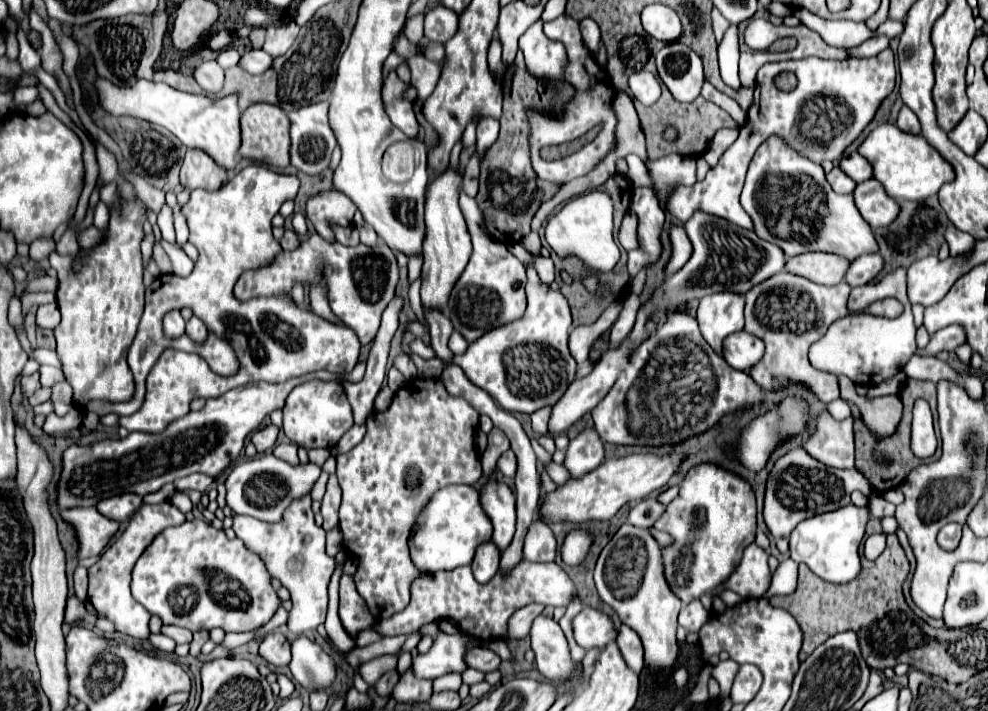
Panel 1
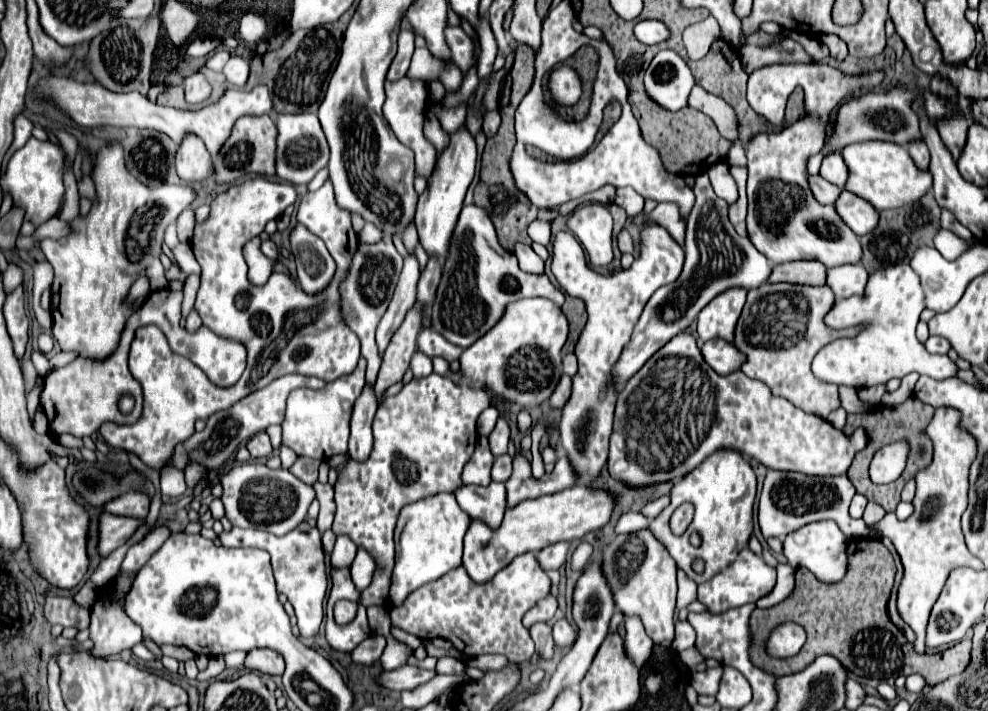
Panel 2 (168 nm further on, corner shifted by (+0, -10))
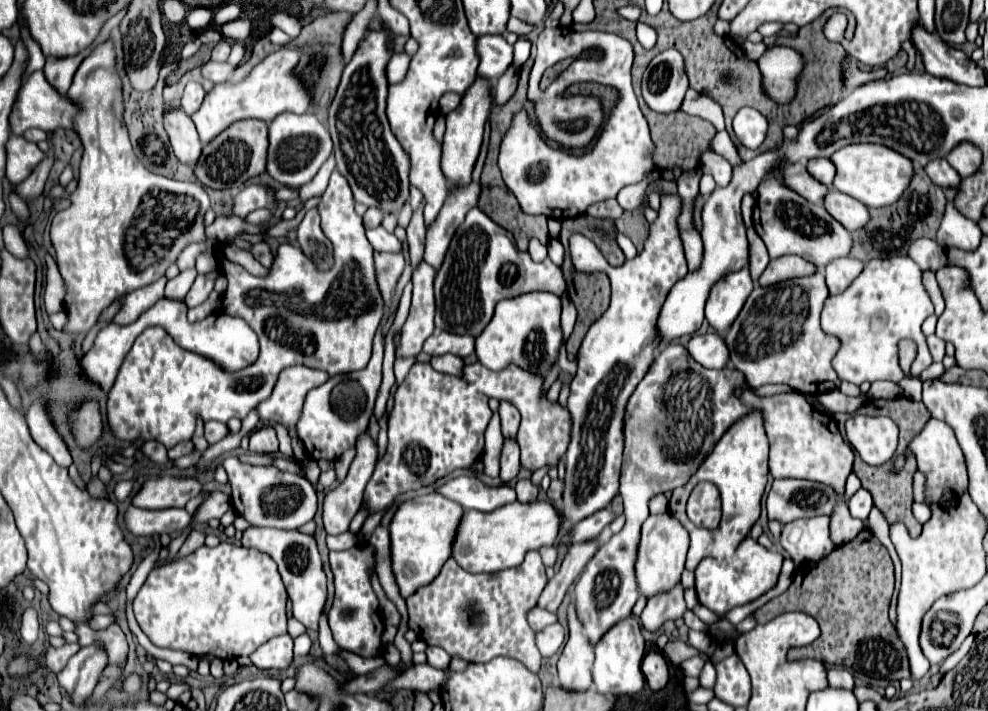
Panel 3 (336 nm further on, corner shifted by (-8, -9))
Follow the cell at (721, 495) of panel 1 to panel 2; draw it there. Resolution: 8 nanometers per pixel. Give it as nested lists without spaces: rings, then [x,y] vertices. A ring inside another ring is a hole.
[[[718,451],[710,455],[710,459],[704,459],[694,471],[678,479],[670,491],[670,505],[650,523],[650,531],[662,545],[668,549],[668,553],[674,557],[678,567],[684,569],[684,573],[694,581],[694,583],[706,583],[714,575],[718,575],[722,569],[732,565],[742,551],[742,547],[748,545],[748,539],[752,535],[752,505],[754,505],[754,495],[756,495],[756,475],[740,453],[736,451]],[[682,503],[692,503],[694,505],[694,519],[686,533],[682,537],[676,537],[670,527],[670,515],[672,511],[682,505]],[[692,533],[698,533],[702,543],[700,547],[692,547],[688,537]],[[702,557],[706,563],[706,569],[702,575],[696,575],[692,571],[692,559]]]

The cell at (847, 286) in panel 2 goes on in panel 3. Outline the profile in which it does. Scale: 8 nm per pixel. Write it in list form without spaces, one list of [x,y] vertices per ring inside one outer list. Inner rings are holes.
[[[850,256],[832,260],[824,270],[828,292],[830,294],[840,294],[862,272],[862,268],[864,268],[864,264],[856,258],[850,258]]]

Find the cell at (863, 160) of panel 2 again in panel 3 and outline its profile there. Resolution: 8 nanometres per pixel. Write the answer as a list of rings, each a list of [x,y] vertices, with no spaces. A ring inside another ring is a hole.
[[[850,144],[834,152],[830,160],[836,166],[836,176],[834,176],[832,186],[860,200],[868,208],[880,208],[880,206],[894,204],[902,196],[902,192],[908,188],[910,178],[914,174],[912,162],[906,156],[882,144]]]

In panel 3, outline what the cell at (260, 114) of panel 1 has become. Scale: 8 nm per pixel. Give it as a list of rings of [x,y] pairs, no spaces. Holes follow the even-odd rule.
[[[242,120],[230,124],[224,132],[220,132],[210,144],[202,148],[202,156],[194,166],[194,176],[200,184],[208,188],[232,188],[244,186],[250,178],[262,174],[266,170],[266,150],[268,150],[268,126],[262,120]]]

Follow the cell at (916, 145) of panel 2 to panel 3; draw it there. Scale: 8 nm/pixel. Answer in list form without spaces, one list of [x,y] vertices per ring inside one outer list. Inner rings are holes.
[[[932,160],[924,170],[930,176],[930,180],[934,184],[940,184],[942,188],[958,188],[958,184],[962,182],[958,172],[946,160]]]

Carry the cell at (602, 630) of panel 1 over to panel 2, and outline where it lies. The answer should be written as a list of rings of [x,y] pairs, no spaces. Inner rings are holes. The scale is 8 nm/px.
[[[562,617],[560,621],[554,623],[554,641],[558,647],[570,647],[576,641],[576,633],[574,633],[574,625]]]

